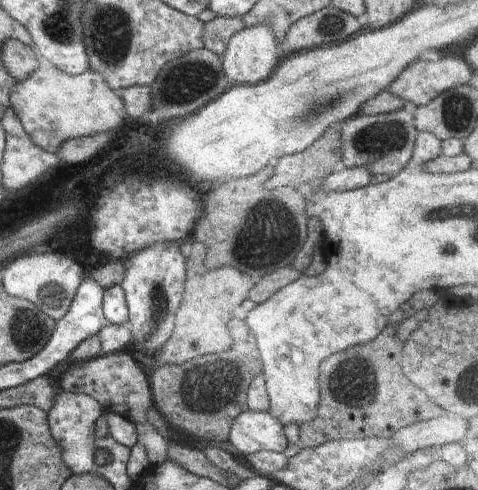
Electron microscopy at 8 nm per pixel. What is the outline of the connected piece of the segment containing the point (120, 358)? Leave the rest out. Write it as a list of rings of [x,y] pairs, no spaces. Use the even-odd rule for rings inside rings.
[[[120,351],[104,353],[77,363],[72,362],[60,377],[57,386],[64,391],[91,396],[104,410],[128,417],[137,428],[137,442],[141,442],[147,450],[151,468],[167,460],[170,441],[154,430],[147,418],[147,410],[153,406],[151,384],[146,379],[143,366],[130,355]]]

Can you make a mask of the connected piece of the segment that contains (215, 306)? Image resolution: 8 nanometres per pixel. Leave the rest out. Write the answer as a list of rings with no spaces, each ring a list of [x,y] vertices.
[[[199,241],[190,243],[191,249],[187,251],[185,260],[187,267],[184,296],[175,316],[171,337],[152,356],[155,368],[182,364],[192,358],[230,348],[232,336],[228,332],[228,322],[234,318],[232,312],[248,298],[248,292],[254,286],[250,277],[237,268],[223,266],[209,269],[205,265],[207,248]]]

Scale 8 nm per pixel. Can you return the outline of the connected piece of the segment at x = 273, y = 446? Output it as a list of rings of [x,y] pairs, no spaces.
[[[253,410],[241,412],[234,418],[231,424],[229,430],[230,444],[236,448],[237,457],[241,460],[258,451],[283,453],[289,444],[284,427],[283,424],[280,424],[280,422],[268,412],[256,412]]]

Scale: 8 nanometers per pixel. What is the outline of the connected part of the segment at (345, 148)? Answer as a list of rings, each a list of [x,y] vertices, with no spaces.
[[[405,104],[398,110],[381,115],[358,114],[340,125],[342,162],[346,167],[368,167],[373,174],[398,174],[412,162],[413,148],[418,134],[413,107]]]

